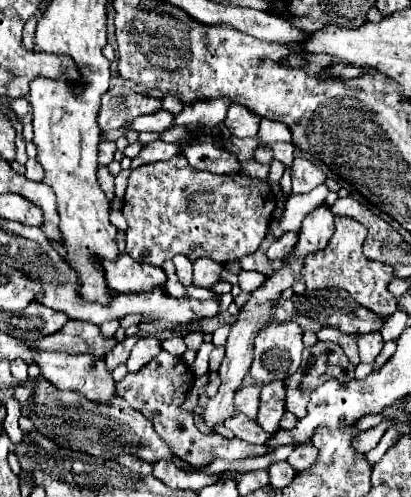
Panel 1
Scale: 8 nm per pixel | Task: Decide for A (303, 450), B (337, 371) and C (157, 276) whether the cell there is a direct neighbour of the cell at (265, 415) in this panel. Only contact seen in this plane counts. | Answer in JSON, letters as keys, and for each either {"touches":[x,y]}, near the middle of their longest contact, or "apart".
{"A":"apart","B":{"touches":[285,394]},"C":"apart"}

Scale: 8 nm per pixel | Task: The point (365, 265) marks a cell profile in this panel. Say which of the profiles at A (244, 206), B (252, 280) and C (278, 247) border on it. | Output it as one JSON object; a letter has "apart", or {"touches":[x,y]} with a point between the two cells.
{"A":"apart","B":"apart","C":"apart"}

